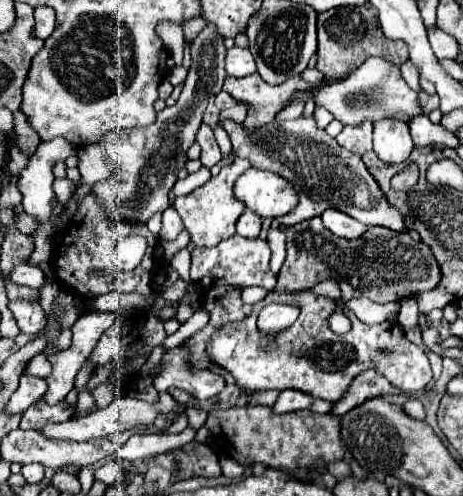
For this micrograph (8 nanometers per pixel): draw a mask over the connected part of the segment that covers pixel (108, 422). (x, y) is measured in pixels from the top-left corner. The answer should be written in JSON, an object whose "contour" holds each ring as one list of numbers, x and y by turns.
{"contour":[[168,392,160,394,158,404,146,404,146,402,134,400,134,398,114,398,106,408,102,408,102,410,90,414,90,416,68,420,68,422,62,422,62,424,48,424,40,432,46,434,48,438,58,438,58,440,66,438,66,440,74,440,74,442,84,442,84,440,90,440,90,438,104,438,108,434,124,432,124,430,128,430,132,426,138,426,138,424,150,424,150,422,154,422,158,412,162,412,166,416,176,406,180,406,180,404]]}

